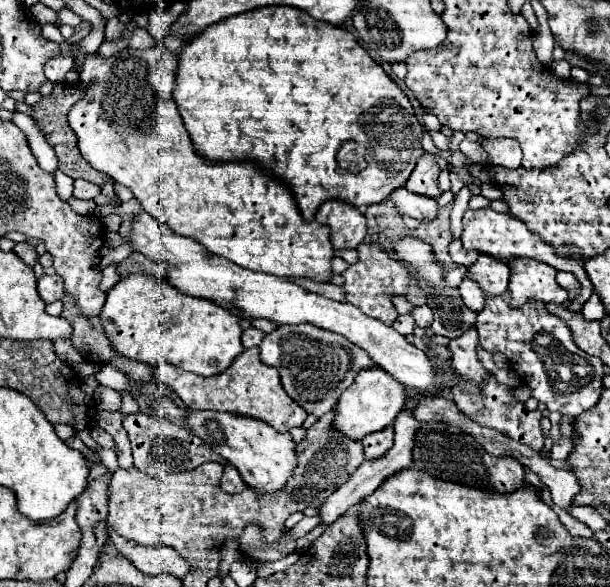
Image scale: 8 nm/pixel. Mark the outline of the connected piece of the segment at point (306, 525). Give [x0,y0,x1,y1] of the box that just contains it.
[291,515,320,538]

